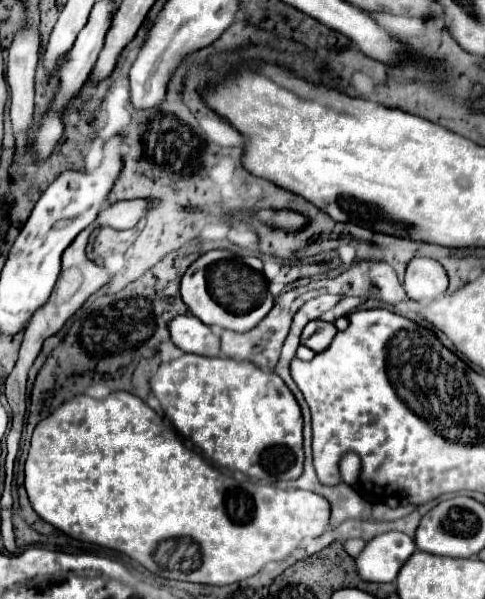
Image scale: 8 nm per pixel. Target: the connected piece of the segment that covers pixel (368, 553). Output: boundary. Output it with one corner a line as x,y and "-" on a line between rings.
386,532
366,544
356,558
358,574
368,582
394,582
404,562
416,552
416,544
402,532

